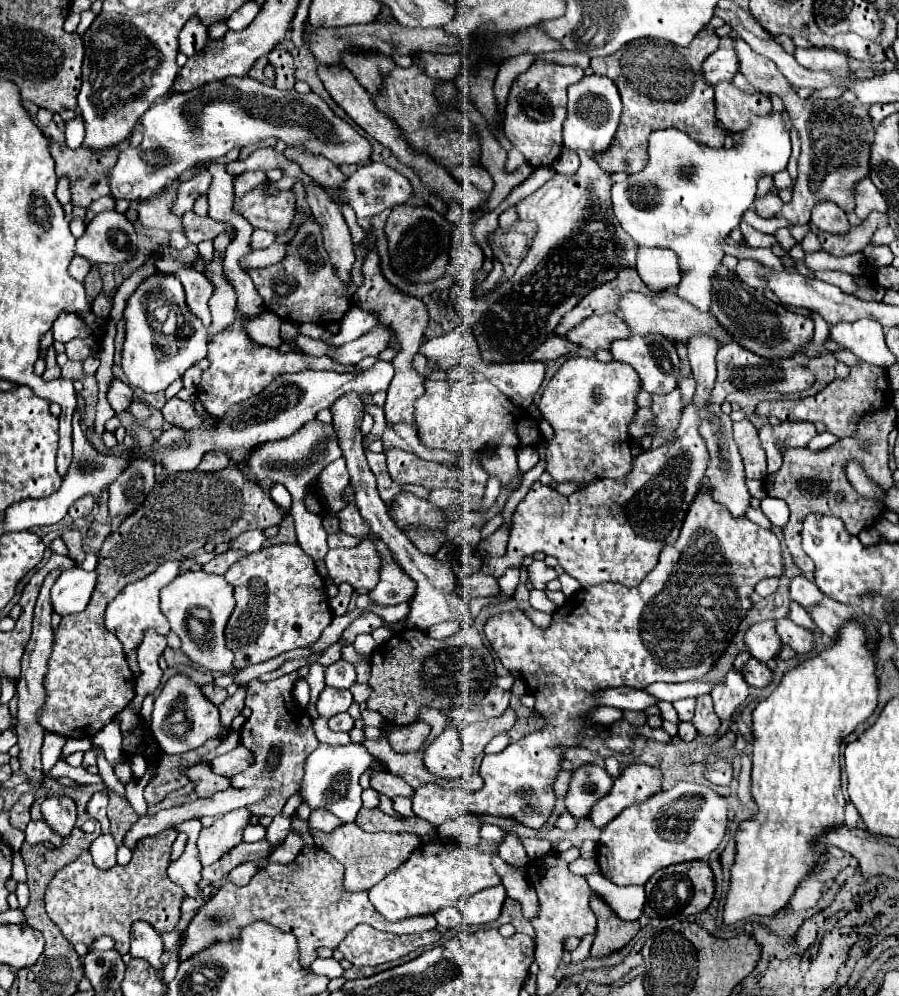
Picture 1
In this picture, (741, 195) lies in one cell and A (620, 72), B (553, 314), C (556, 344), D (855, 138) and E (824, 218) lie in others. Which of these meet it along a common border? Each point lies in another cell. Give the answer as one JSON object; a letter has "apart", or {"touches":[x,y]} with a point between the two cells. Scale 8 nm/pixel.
{"A":{"touches":[674,129]},"B":{"touches":[618,220]},"C":"apart","D":{"touches":[745,212]},"E":"apart"}

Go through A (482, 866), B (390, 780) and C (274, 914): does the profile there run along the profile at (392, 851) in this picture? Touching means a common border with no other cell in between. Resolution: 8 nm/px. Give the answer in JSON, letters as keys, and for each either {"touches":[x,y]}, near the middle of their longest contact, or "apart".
{"A":{"touches":[396,868]},"B":"apart","C":{"touches":[344,869]}}

